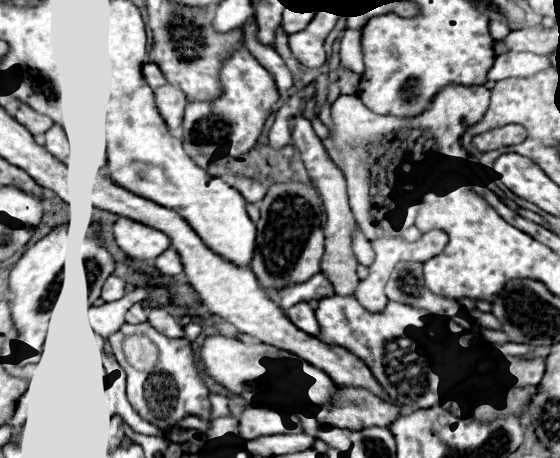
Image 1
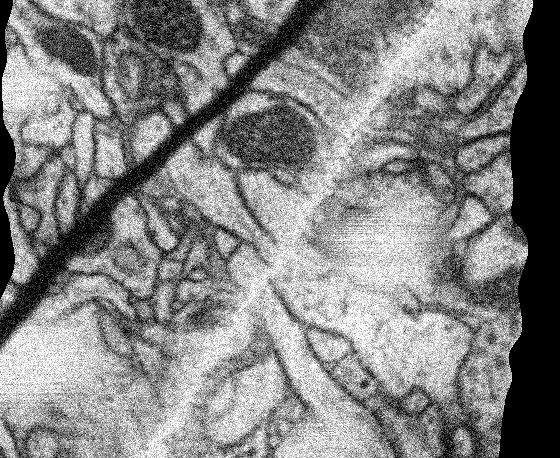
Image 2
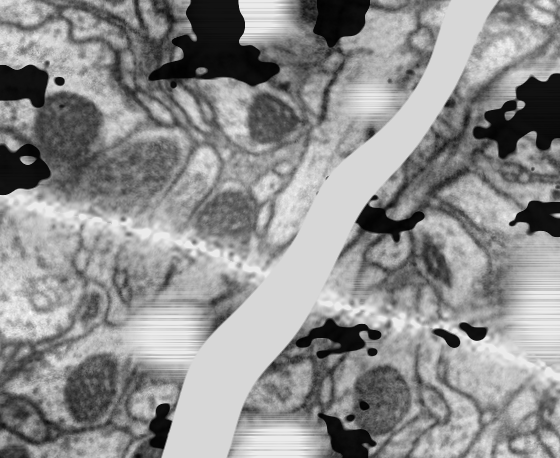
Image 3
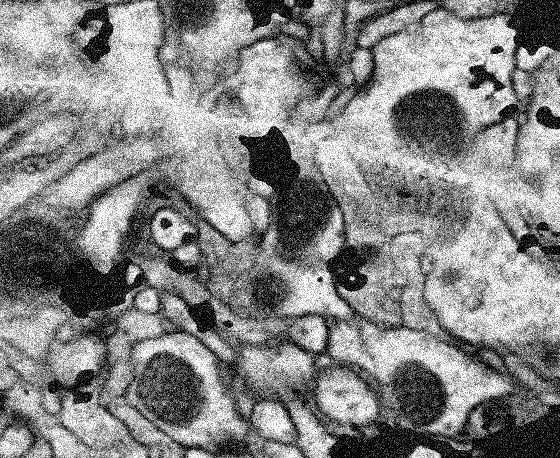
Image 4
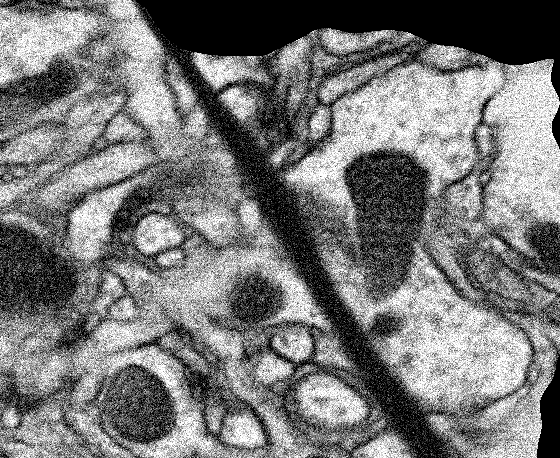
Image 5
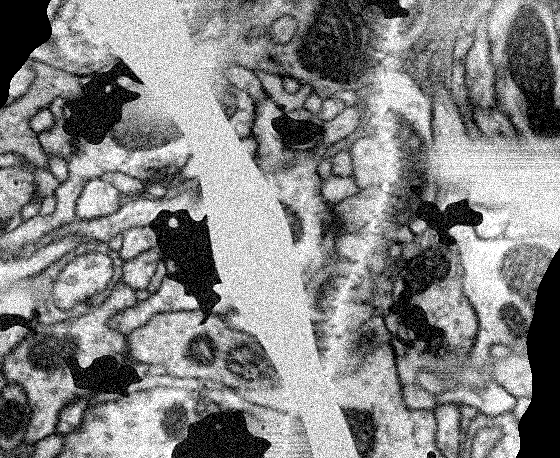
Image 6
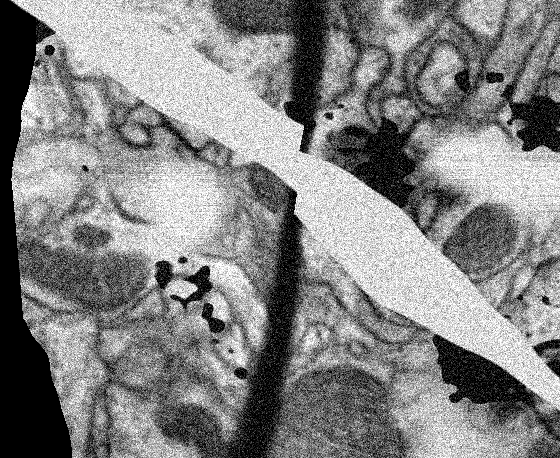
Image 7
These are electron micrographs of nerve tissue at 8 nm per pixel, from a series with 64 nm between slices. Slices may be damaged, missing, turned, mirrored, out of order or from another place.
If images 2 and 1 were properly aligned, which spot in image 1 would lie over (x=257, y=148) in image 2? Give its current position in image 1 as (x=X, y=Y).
(x=271, y=237)

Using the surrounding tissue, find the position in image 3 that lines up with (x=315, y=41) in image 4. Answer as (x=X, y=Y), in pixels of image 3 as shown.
(x=165, y=39)

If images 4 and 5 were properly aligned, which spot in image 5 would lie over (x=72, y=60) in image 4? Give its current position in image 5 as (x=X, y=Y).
(x=79, y=70)

